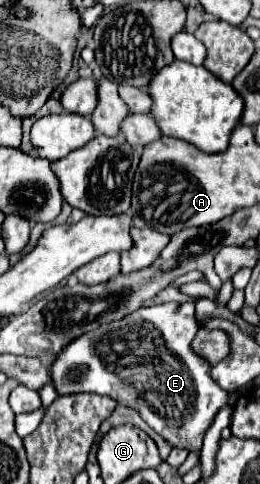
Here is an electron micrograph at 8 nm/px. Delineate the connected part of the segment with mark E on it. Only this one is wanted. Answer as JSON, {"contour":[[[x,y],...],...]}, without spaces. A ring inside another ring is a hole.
{"contour":[[[161,303],[147,309],[139,309],[121,321],[101,325],[91,333],[81,335],[53,361],[53,383],[59,395],[69,393],[97,393],[115,399],[119,405],[135,409],[143,421],[155,429],[171,447],[181,447],[187,451],[201,451],[205,431],[211,427],[215,415],[229,405],[229,393],[223,391],[209,377],[209,363],[197,357],[189,343],[193,341],[199,325],[195,321],[193,303]]]}

